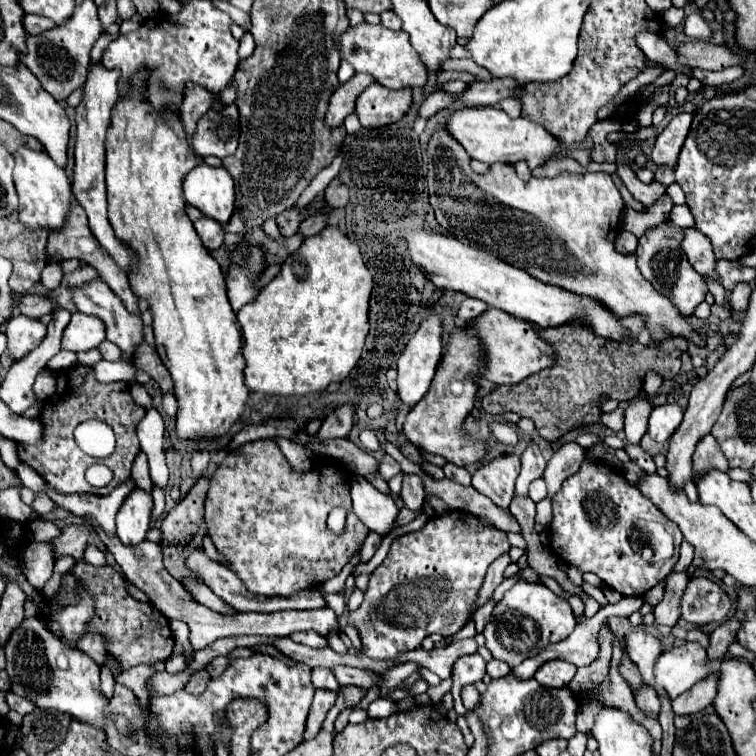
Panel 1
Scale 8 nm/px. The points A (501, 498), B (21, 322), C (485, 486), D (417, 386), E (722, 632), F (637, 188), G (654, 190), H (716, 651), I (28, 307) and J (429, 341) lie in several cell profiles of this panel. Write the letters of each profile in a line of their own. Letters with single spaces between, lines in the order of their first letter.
A C
B
D J
E H
F G
I

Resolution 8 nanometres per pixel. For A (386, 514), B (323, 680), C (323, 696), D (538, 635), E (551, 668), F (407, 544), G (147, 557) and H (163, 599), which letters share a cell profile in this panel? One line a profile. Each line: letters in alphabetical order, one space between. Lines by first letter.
A
B
C
D
E
F
G H

